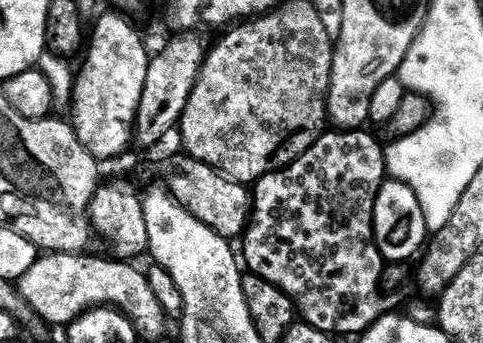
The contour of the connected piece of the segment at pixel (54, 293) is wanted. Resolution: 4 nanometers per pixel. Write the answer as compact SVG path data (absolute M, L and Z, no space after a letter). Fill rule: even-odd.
M47 252L40 256L25 272L23 277L18 279L17 292L23 296L24 300L40 314L47 322L52 322L55 326L66 327L68 324L86 314L88 310L93 310L97 306L112 305L122 308L136 323L159 322L165 318L162 307L159 306L158 297L152 286L152 279L147 279L135 266L130 266L127 262L114 262L111 258L94 258L91 254L84 252L74 253L52 253Z

